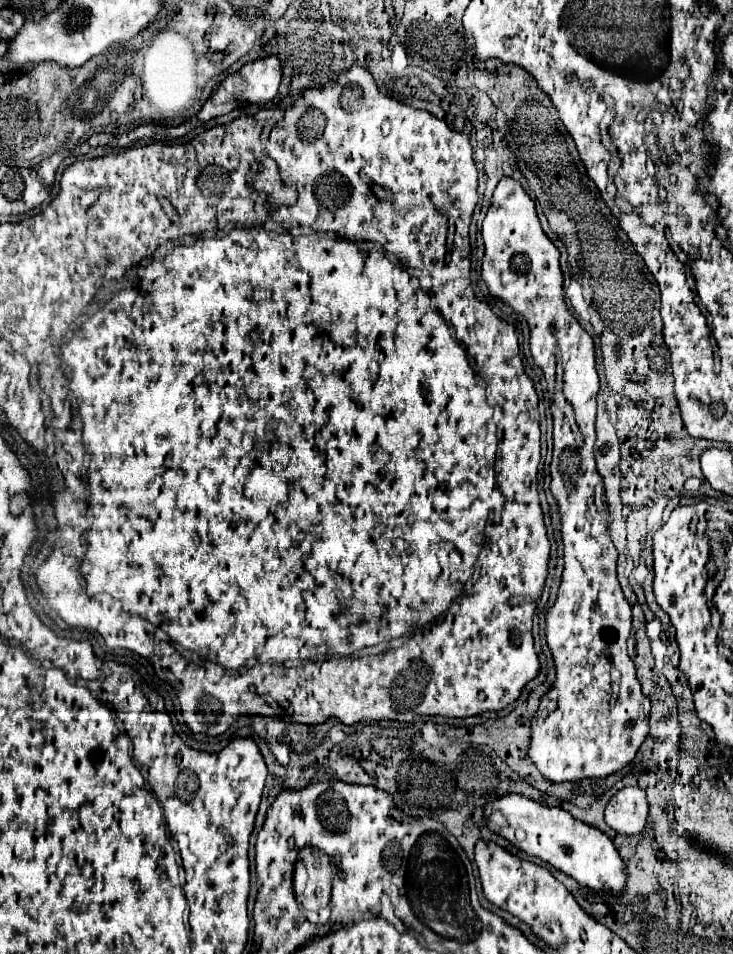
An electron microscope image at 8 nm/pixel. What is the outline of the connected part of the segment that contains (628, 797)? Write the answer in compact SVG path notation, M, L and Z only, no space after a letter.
M622 788L606 806L606 824L622 836L642 834L650 820L650 804L642 788Z

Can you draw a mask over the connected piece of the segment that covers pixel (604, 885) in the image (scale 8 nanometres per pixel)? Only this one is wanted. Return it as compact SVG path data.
M508 794L496 802L490 802L484 810L498 810L494 814L494 822L490 822L490 828L494 828L500 836L510 840L516 848L524 850L526 854L536 856L542 862L548 862L556 870L562 870L578 884L588 886L594 892L612 890L620 894L624 890L628 880L628 868L620 860L612 840L598 828L572 818L562 808L542 806L518 794Z

